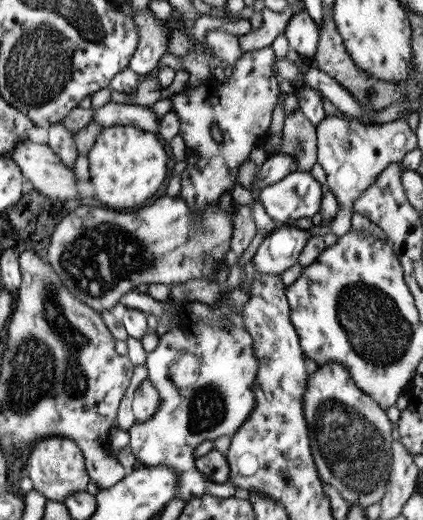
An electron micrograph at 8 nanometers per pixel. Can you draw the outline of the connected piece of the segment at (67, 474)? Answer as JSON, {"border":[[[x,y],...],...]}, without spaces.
{"border":[[[49,436],[35,443],[26,457],[24,469],[36,492],[46,500],[62,503],[69,494],[85,490],[89,476],[84,467],[82,454],[72,439]]]}

